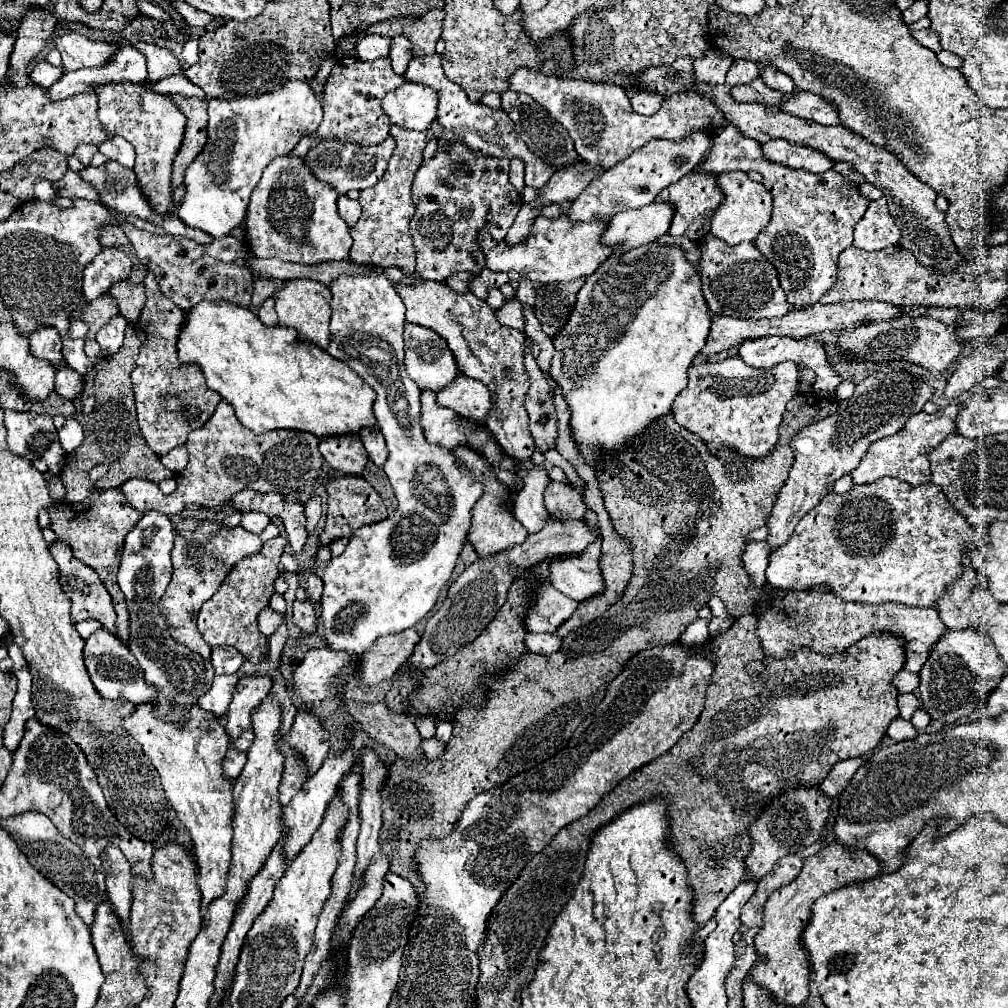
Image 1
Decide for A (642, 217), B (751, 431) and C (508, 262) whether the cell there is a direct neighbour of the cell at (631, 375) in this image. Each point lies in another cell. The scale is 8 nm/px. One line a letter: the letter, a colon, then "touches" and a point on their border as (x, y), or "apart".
A: touches (635, 247)
B: touches (682, 388)
C: touches (600, 264)

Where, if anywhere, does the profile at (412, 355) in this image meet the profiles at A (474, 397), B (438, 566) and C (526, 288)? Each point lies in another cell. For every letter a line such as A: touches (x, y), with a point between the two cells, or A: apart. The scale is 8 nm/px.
A: touches (449, 383)
B: touches (403, 359)
C: apart

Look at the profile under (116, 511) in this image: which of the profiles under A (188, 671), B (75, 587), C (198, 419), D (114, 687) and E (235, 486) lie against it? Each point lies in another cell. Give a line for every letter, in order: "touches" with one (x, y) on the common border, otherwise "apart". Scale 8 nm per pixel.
A: touches (117, 581)
B: touches (98, 577)
C: apart
D: touches (119, 638)
E: touches (128, 502)

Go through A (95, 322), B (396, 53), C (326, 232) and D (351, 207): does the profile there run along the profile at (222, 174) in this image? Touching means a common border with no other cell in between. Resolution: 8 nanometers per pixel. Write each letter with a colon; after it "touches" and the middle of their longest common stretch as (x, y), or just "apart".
A: apart
B: apart
C: touches (260, 180)
D: apart

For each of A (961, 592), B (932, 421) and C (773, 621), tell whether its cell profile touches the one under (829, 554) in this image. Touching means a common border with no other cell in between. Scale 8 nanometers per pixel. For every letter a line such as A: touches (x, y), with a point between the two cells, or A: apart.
A: touches (949, 585)
B: touches (892, 477)
C: touches (876, 603)

